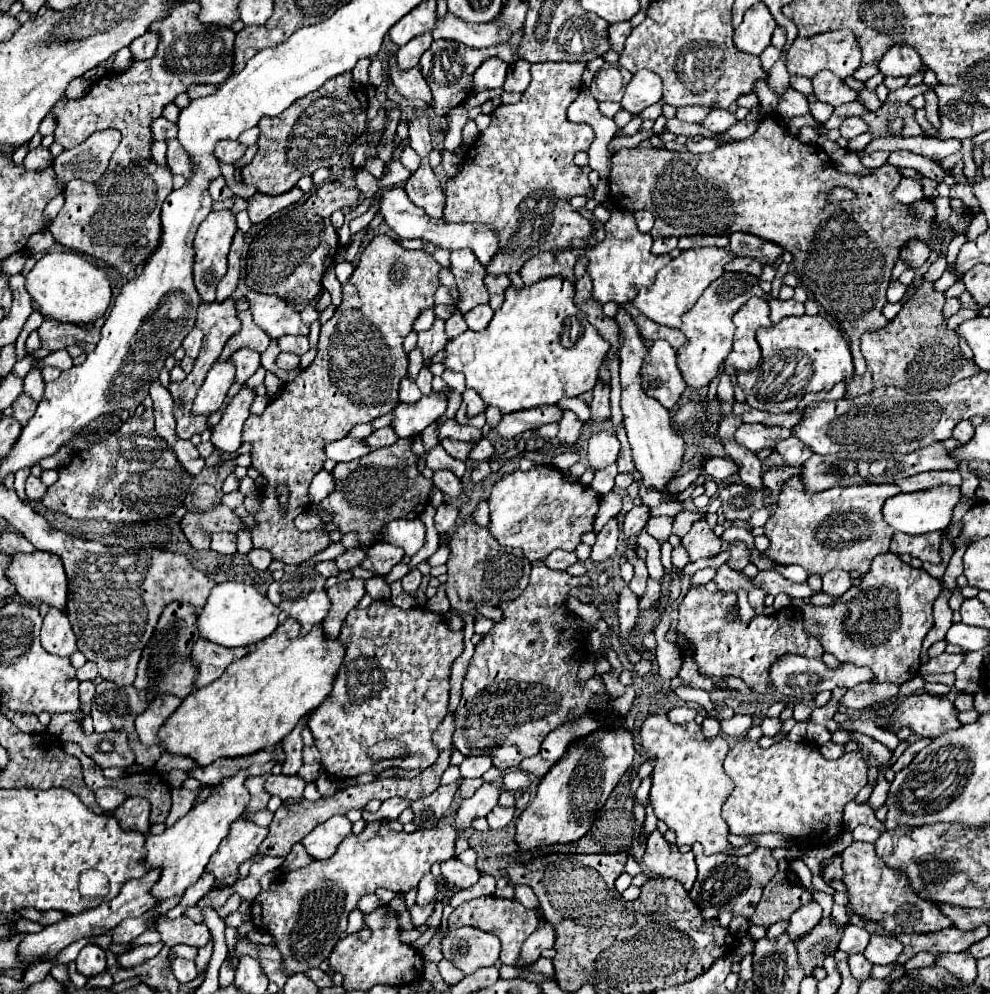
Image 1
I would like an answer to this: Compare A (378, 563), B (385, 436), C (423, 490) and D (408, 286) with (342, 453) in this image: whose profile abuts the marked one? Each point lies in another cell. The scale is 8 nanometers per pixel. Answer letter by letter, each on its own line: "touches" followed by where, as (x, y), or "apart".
A: apart
B: touches (367, 445)
C: touches (356, 458)
D: touches (331, 442)

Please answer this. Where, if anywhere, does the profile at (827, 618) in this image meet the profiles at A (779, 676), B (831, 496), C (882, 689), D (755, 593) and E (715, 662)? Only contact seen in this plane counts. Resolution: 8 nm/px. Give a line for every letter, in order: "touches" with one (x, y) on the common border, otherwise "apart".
A: touches (863, 666)
B: touches (872, 560)
C: touches (886, 682)
D: apart
E: touches (814, 636)

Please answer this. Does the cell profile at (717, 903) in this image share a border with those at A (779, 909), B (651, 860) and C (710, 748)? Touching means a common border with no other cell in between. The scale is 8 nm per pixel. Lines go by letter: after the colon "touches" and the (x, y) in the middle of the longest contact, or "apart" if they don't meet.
A: touches (762, 894)
B: touches (696, 869)
C: touches (704, 849)

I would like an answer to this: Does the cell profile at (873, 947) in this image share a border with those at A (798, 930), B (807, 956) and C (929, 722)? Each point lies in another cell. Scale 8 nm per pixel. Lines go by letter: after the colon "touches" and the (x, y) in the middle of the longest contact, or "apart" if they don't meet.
A: apart
B: apart
C: apart

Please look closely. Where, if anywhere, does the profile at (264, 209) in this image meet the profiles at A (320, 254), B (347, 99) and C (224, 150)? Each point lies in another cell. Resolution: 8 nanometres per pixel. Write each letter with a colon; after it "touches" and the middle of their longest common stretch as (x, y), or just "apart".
A: touches (277, 211)
B: touches (276, 194)
C: apart

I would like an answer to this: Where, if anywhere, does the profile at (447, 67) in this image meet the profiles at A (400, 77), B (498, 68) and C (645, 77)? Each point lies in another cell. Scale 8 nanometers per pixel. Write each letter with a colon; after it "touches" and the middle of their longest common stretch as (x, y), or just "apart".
A: touches (427, 84)
B: touches (483, 62)
C: apart

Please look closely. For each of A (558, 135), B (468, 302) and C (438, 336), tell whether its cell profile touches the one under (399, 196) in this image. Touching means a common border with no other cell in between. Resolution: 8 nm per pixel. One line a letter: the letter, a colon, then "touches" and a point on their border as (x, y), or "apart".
A: touches (480, 223)
B: touches (473, 254)
C: apart

